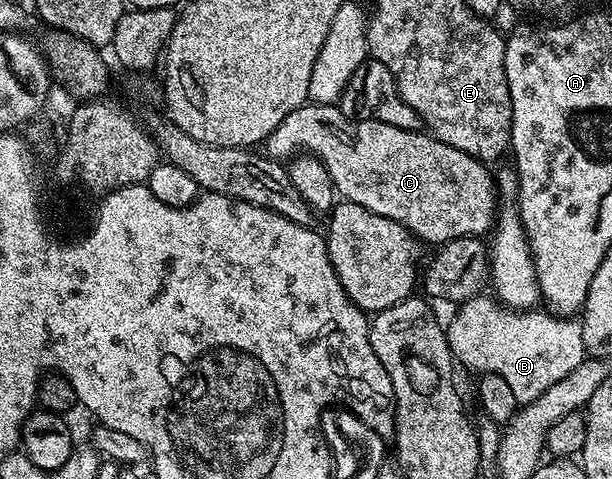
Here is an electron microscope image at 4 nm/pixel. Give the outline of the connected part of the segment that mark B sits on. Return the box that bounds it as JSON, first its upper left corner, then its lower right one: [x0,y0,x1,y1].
[446,293,587,404]

